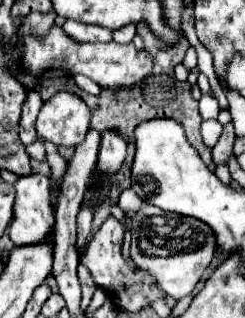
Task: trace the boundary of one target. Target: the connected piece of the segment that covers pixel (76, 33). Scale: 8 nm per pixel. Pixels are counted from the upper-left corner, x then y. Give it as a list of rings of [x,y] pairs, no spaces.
[[[69,19],[69,21],[65,21],[63,31],[77,43],[107,43],[107,41],[111,41],[111,31],[103,29],[101,25],[85,25],[85,23]]]

